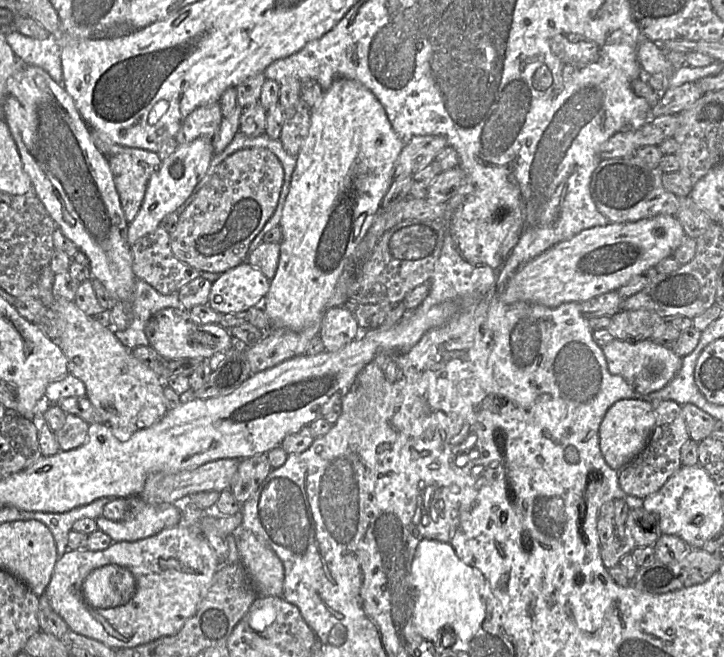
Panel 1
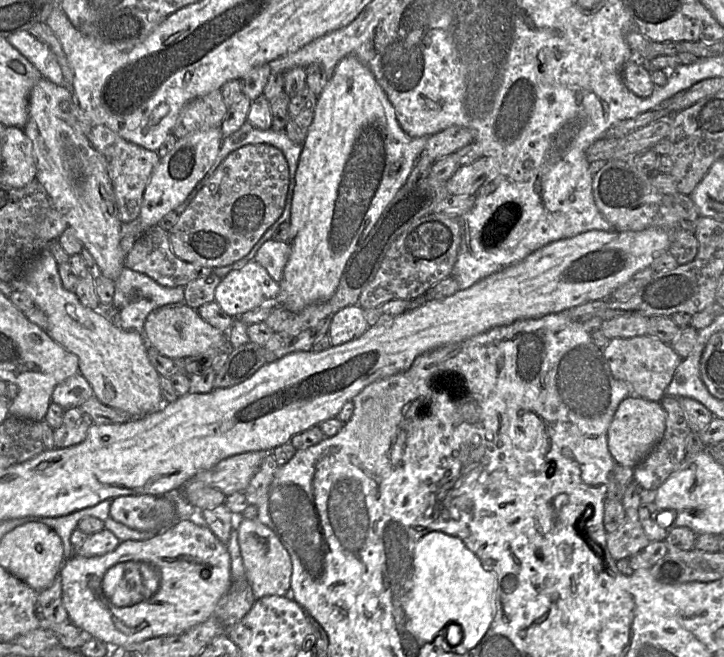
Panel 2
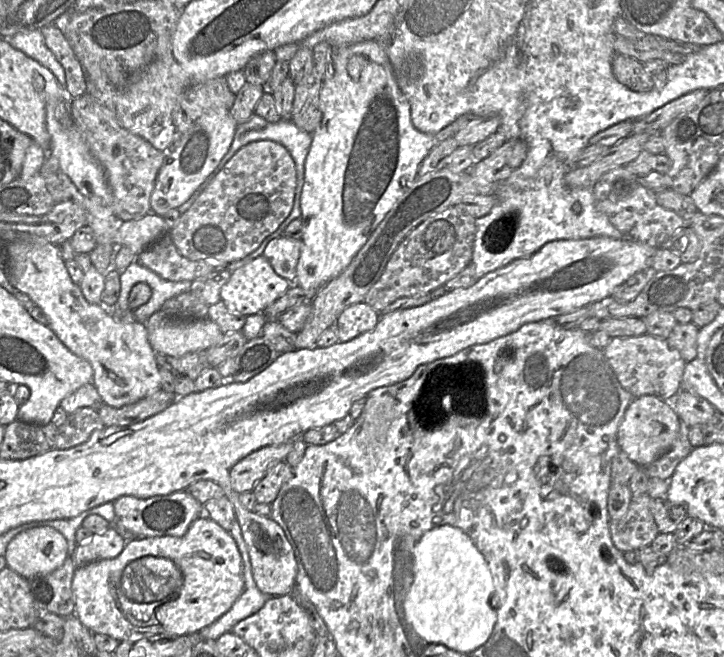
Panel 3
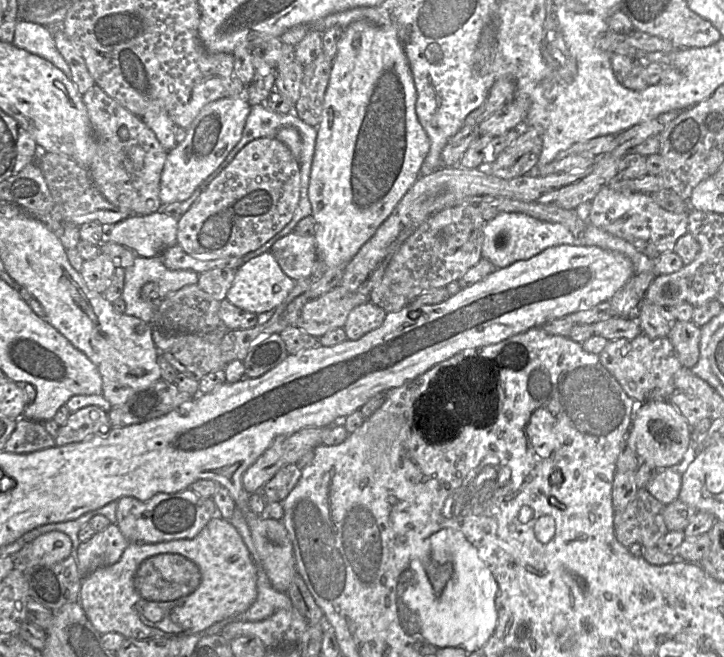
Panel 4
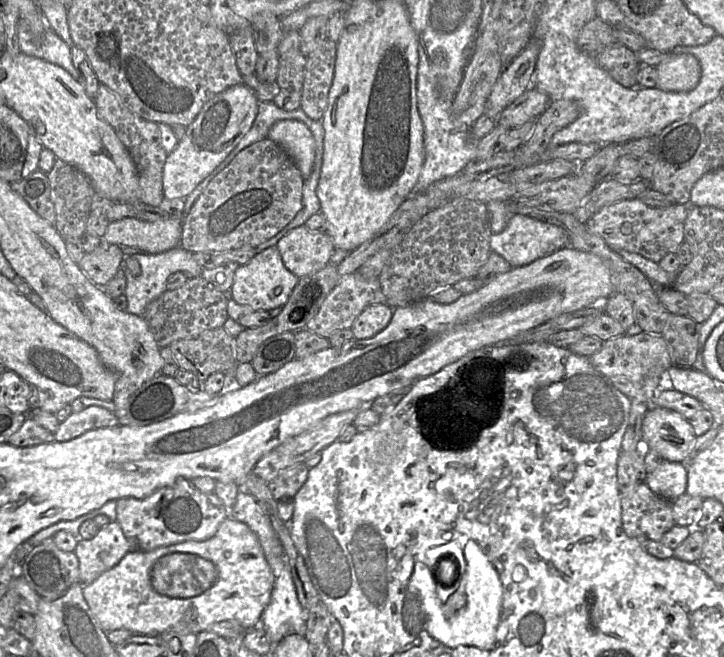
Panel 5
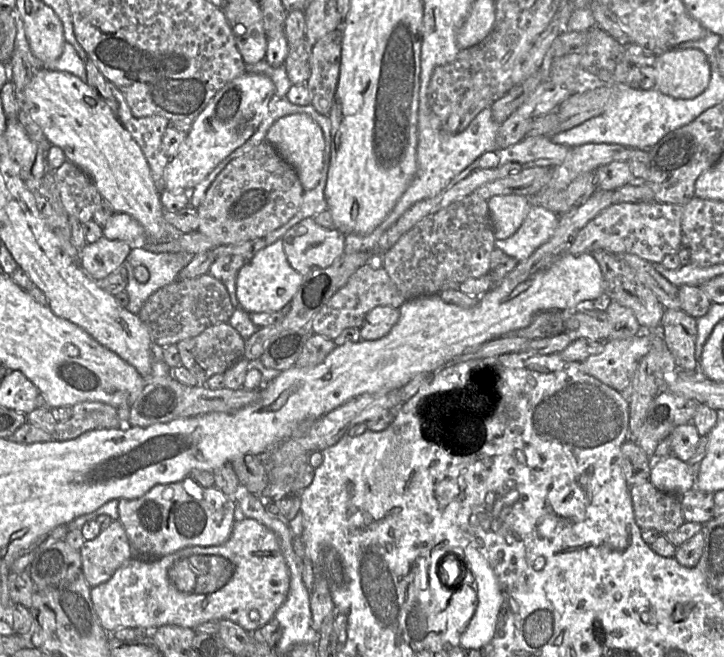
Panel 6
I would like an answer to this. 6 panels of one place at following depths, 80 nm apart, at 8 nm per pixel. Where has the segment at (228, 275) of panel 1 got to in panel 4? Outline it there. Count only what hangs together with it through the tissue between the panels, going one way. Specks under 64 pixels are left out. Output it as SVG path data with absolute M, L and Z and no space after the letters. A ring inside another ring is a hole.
M266 251L236 269L226 299L242 310L260 314L278 307L294 286L295 281L282 271L273 254Z

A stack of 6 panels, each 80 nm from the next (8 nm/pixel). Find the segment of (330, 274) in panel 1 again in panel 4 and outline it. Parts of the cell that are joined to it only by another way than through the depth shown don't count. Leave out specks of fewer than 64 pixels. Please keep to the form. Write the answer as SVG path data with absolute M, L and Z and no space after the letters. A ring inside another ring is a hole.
M356 21L344 28L317 126L308 188L320 271L347 265L420 177L430 140L416 115L416 99L411 69L393 27Z

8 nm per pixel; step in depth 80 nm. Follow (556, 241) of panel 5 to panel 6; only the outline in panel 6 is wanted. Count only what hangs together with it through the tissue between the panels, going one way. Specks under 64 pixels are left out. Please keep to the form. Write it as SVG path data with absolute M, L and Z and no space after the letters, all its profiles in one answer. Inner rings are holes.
M531 206L518 230L510 237L496 239L495 247L518 262L529 258L544 244L558 226L559 215L541 206Z

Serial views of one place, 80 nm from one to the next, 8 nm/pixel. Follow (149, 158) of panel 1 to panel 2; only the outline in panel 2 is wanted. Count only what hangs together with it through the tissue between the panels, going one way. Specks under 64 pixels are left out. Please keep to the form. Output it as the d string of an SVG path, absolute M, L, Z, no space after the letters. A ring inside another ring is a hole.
M79 105L77 107L77 121L92 146L104 156L107 162L122 223L138 219L146 186L160 161L158 152L123 139L101 121L94 121Z

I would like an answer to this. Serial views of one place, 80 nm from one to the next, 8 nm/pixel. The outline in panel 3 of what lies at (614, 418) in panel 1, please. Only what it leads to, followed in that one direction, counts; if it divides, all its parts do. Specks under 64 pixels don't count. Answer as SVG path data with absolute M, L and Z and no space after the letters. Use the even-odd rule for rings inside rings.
M651 395L636 397L629 404L618 427L619 449L639 467L647 466L671 448L678 436L680 425L680 418L670 401Z

